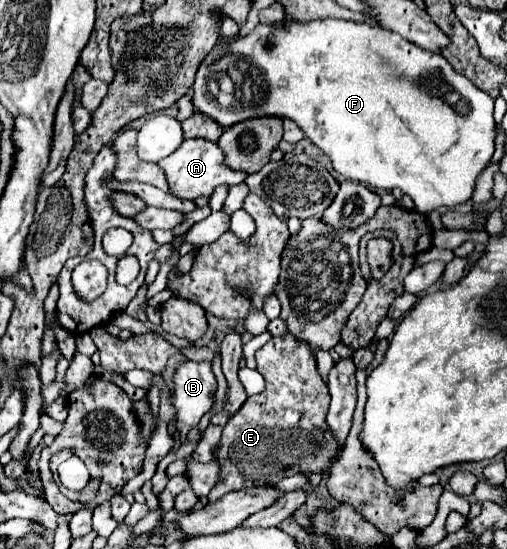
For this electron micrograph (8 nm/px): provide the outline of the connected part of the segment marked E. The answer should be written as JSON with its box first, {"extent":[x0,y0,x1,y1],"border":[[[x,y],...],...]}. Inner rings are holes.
{"extent":[207,334,343,503],"border":[[[293,334],[273,336],[265,346],[261,346],[255,352],[255,360],[257,360],[259,374],[265,378],[265,390],[259,396],[247,398],[223,428],[223,436],[221,436],[223,448],[217,456],[223,474],[223,484],[217,484],[211,490],[211,494],[207,496],[209,503],[217,502],[229,490],[233,492],[233,490],[259,486],[259,484],[277,484],[301,472],[323,474],[333,466],[333,462],[343,452],[343,444],[339,444],[333,430],[327,426],[327,410],[329,410],[331,394],[325,380],[319,374],[317,360],[311,346],[295,338]]]}

